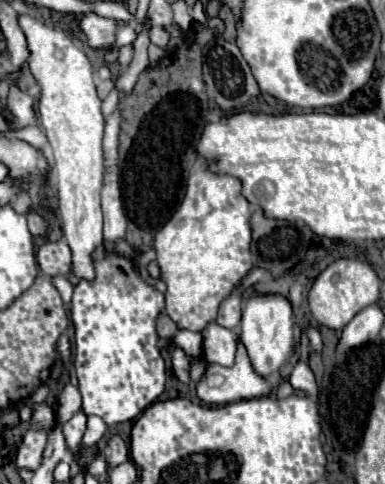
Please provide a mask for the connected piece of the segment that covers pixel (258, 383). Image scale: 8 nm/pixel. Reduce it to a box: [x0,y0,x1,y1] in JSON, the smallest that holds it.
[196,345,270,407]

